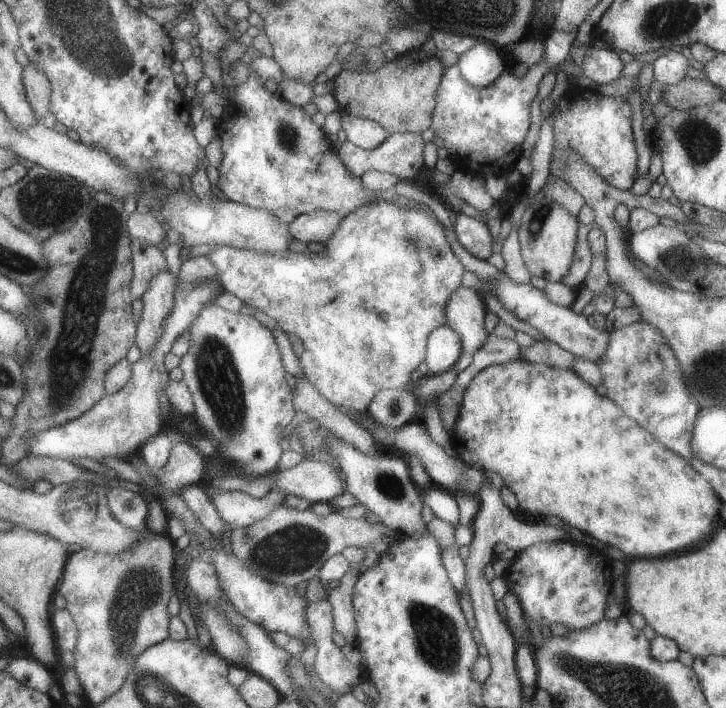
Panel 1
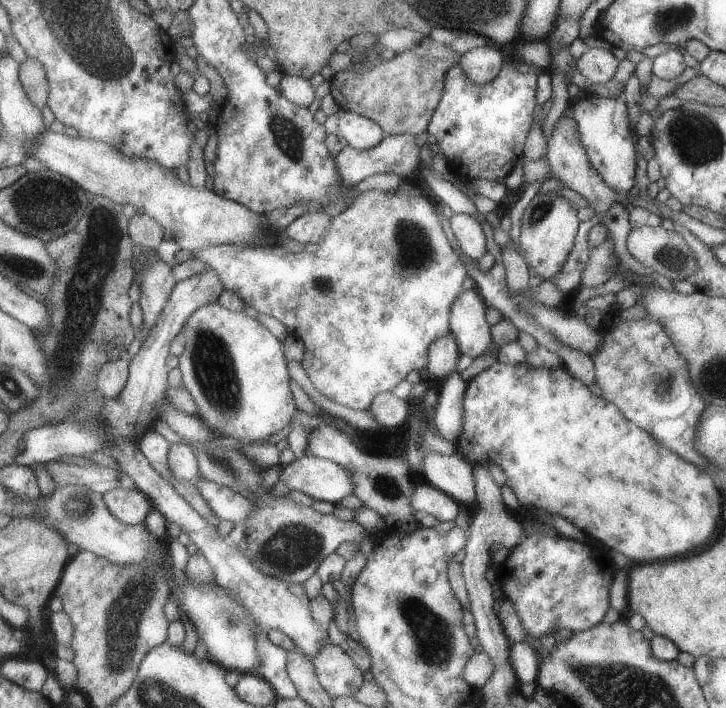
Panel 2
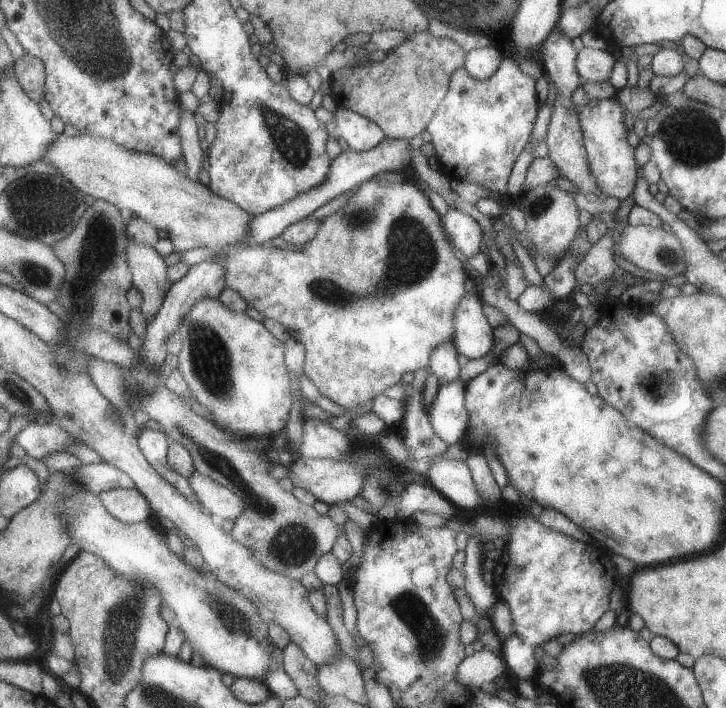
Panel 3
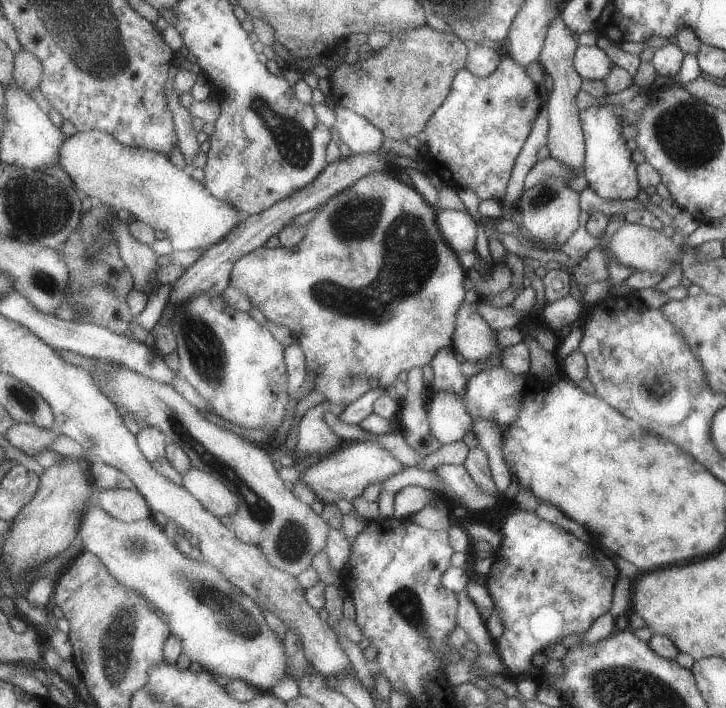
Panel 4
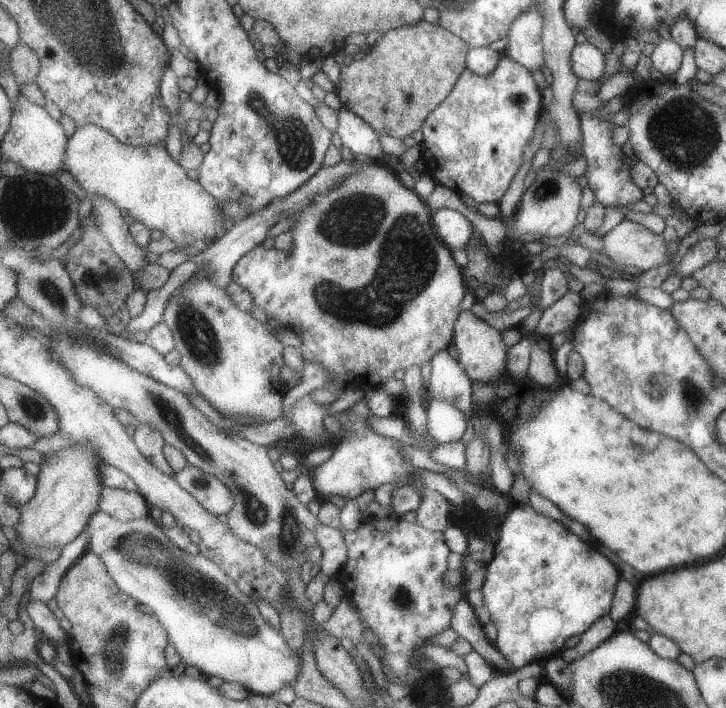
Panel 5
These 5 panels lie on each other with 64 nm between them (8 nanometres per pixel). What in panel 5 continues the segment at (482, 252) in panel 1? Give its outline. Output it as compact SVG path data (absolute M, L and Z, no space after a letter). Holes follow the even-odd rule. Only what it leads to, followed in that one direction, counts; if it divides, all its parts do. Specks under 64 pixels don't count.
M452 209L433 211L432 226L441 242L452 251L465 249L475 233L472 222L464 214Z

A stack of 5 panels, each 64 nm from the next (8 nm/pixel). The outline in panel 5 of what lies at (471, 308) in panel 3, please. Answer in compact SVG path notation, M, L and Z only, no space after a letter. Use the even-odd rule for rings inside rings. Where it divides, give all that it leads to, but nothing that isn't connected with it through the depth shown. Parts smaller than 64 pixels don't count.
M464 310L458 315L453 330L453 345L456 346L466 374L478 382L512 381L508 376L508 345L502 339L503 332L492 328L485 320L478 318L472 311Z

